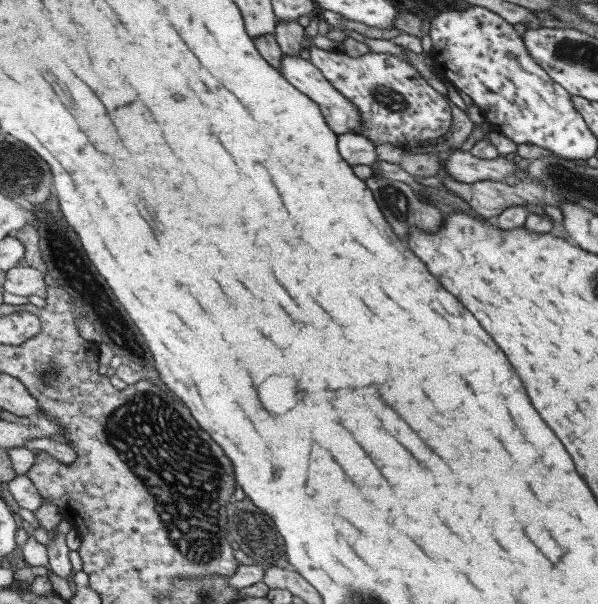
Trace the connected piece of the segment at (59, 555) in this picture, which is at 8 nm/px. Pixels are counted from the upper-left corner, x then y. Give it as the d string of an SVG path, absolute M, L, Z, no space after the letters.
M62 519L55 525L55 528L52 530L52 536L48 539L48 543L46 544L48 563L51 571L53 571L57 577L68 581L70 580L73 570L67 558L69 549L67 549L65 545L65 535L71 528L72 526Z

